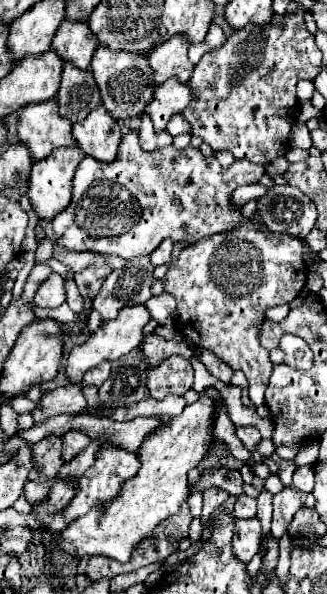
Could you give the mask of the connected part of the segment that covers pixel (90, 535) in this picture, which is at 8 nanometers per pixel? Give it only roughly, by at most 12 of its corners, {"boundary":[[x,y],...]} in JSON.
{"boundary":[[201,396],[147,436],[121,496],[57,538],[75,558],[127,562],[187,500],[213,442]]}

